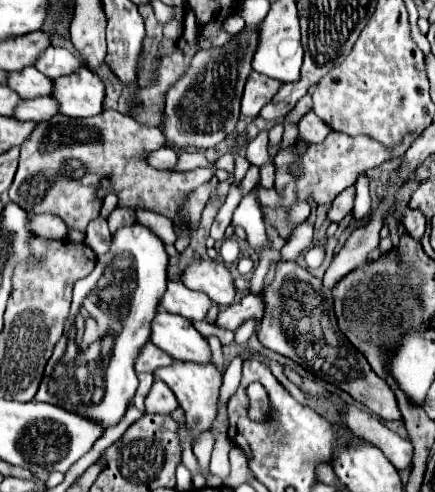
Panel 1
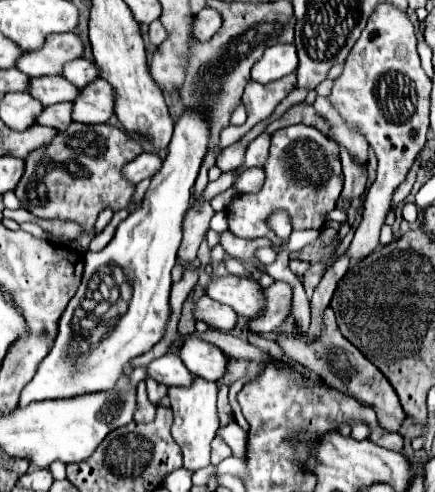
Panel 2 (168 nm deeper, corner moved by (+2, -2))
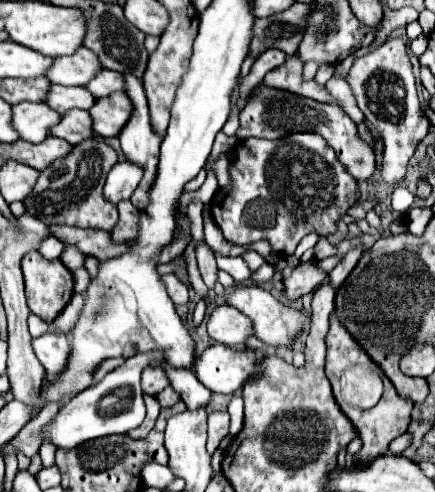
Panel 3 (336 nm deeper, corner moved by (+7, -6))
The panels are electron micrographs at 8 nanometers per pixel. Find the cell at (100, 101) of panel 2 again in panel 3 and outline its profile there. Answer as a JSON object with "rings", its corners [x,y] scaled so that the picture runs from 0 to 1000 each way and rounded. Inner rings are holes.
{"rings":[[[264,187],[246,199],[228,199],[205,224],[214,240],[214,264],[237,280],[274,276],[287,244],[297,244],[306,228],[301,211],[306,207],[297,203],[297,195],[287,195],[287,187]]]}

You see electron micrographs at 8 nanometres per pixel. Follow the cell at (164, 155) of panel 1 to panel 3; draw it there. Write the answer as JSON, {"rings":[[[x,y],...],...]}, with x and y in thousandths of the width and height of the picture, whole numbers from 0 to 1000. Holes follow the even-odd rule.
{"rings":[[[278,329],[264,333],[246,358],[241,382],[237,382],[237,398],[241,407],[251,407],[255,415],[274,415],[283,407],[297,407],[301,394],[310,390],[310,382],[324,370],[324,341],[301,333],[301,329]]]}

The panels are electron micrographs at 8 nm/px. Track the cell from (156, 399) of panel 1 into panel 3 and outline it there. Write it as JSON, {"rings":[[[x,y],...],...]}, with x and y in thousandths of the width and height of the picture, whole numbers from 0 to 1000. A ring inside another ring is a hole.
{"rings":[[[338,744],[324,760],[324,785],[333,801],[361,805],[379,785],[389,785],[389,768],[379,764],[375,744]]]}

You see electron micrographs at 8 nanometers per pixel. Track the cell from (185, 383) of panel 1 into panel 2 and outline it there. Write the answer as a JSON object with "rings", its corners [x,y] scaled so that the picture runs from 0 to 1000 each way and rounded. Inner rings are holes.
{"rings":[[[446,768],[437,785],[391,785],[386,789],[386,809],[400,833],[400,866],[395,866],[395,886],[418,911],[423,927],[423,951],[432,955],[455,955],[483,943],[483,898],[497,886],[497,874],[506,870],[501,854],[501,833],[497,833],[497,801],[501,785],[497,776]]]}

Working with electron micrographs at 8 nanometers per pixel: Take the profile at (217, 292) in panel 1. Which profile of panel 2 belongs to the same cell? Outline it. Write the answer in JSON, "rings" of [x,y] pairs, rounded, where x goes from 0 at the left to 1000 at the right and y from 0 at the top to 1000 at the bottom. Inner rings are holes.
{"rings":[[[533,557],[492,561],[474,581],[474,598],[497,614],[538,626],[538,634],[566,650],[579,650],[602,634],[602,585],[579,565]]]}

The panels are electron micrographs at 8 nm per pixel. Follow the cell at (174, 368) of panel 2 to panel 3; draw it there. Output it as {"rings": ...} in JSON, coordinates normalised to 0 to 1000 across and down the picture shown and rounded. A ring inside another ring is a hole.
{"rings":[[[379,744],[393,785],[411,797],[416,813],[430,821],[434,833],[444,829],[476,829],[485,817],[485,797],[453,772],[453,764],[434,752],[402,752]]]}

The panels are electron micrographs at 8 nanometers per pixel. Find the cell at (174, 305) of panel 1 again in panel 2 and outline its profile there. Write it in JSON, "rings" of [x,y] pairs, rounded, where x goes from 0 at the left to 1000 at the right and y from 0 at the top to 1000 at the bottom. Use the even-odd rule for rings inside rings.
{"rings":[[[464,602],[460,610],[446,614],[446,650],[464,650],[474,654],[483,667],[497,667],[497,671],[510,671],[510,675],[524,675],[538,667],[543,659],[543,634],[520,622],[520,618],[506,618],[478,602]]]}

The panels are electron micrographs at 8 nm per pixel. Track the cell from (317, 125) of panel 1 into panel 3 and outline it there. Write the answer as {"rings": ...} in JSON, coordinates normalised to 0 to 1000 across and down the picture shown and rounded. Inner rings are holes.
{"rings":[[[766,154],[756,167],[752,167],[752,183],[761,187],[761,195],[770,195],[784,211],[784,220],[802,232],[802,240],[811,248],[834,248],[834,228],[821,220],[821,207],[816,207],[816,195],[811,195],[811,183],[802,179],[802,167],[793,154]]]}

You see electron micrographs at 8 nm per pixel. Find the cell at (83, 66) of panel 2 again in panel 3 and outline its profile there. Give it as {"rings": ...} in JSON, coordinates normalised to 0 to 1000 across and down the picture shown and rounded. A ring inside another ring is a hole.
{"rings":[[[237,142],[228,146],[205,171],[200,183],[218,195],[218,199],[241,199],[260,187],[287,187],[287,159],[278,146],[260,146],[260,142]]]}

